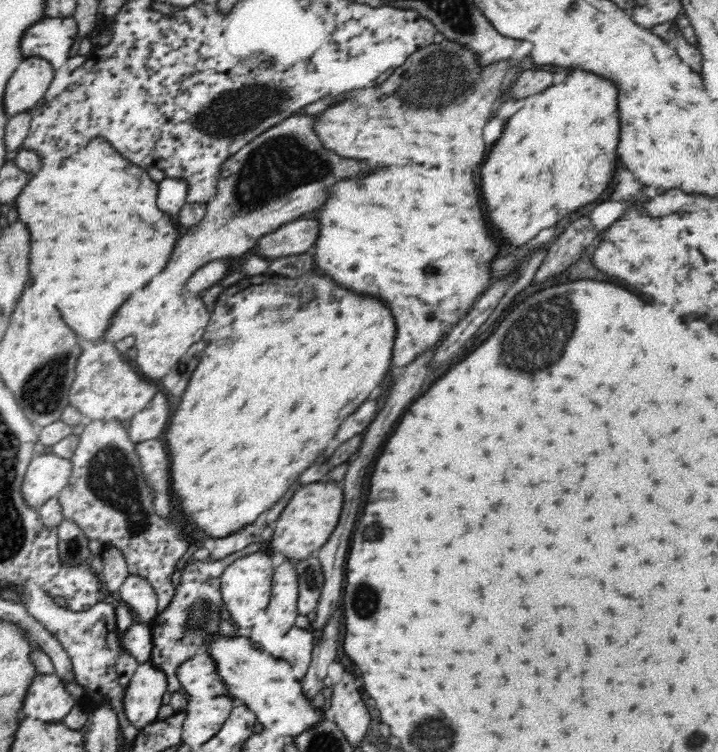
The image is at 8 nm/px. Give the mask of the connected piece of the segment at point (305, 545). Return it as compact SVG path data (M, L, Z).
M328 479L301 485L281 512L266 550L271 554L282 552L292 563L306 560L310 555L316 554L338 526L344 499L341 482Z

